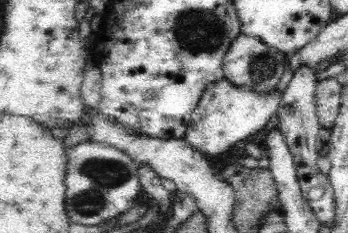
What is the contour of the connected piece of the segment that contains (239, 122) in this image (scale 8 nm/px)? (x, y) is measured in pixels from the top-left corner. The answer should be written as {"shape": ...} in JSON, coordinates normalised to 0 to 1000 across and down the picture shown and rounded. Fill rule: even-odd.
{"shape":[[[629,339],[583,391],[566,464],[549,489],[552,519],[532,558],[526,601],[601,678],[641,665],[661,652],[687,609],[710,609],[750,558],[761,558],[767,524],[793,494],[807,425],[807,399],[796,386],[744,403],[675,373],[647,339]]]}

